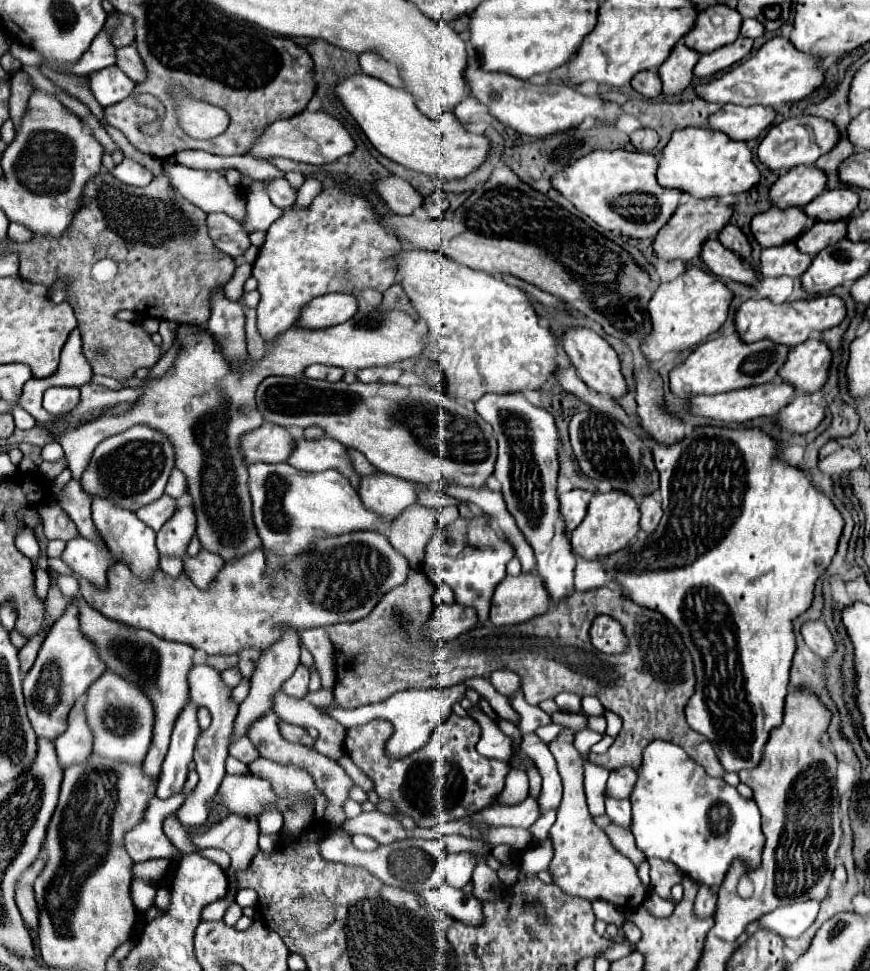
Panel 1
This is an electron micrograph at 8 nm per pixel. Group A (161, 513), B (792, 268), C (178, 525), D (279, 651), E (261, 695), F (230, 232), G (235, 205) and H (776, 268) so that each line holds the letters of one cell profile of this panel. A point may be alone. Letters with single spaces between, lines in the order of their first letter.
A
B H
C
D E
F
G

